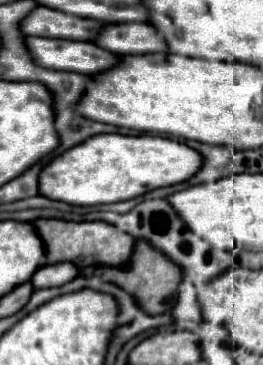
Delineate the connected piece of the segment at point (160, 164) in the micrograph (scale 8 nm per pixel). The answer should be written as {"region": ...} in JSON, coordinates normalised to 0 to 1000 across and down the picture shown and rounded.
{"region":[[[361,370],[316,397],[209,430],[148,485],[148,523],[171,540],[270,562],[384,562],[529,540],[559,523],[726,490],[772,452],[757,414],[703,392],[597,370]]]}

